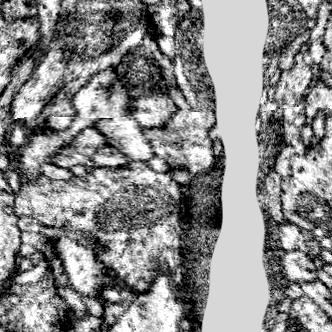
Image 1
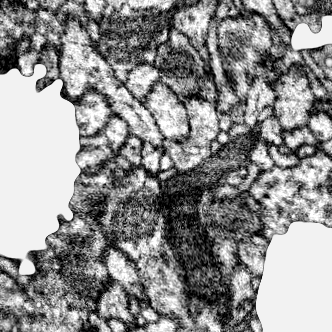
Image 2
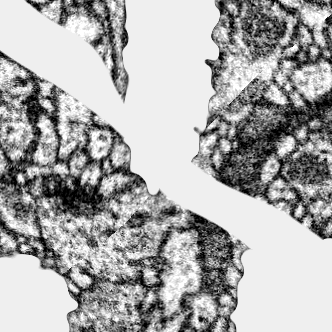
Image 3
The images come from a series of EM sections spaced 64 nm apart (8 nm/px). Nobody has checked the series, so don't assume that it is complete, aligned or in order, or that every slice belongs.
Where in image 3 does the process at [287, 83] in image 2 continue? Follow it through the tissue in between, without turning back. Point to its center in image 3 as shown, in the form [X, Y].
[312, 80]

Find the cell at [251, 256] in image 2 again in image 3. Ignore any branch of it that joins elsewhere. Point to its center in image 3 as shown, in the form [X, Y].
[278, 189]

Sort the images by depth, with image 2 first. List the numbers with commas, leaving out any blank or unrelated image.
2, 1, 3

